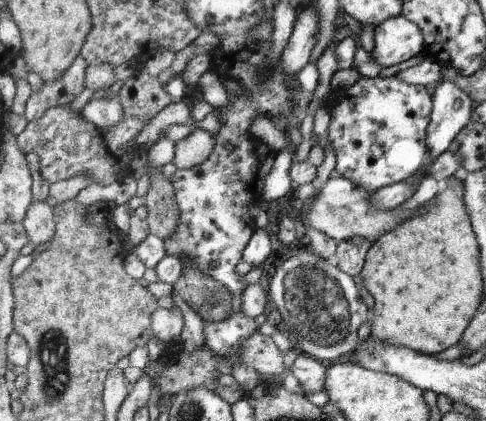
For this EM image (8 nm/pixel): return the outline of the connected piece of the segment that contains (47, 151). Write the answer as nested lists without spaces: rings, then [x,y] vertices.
[[[72,104],[60,105],[49,109],[46,116],[29,121],[28,128],[19,135],[19,143],[26,155],[36,152],[42,175],[52,184],[76,177],[103,186],[132,176],[133,160],[144,150],[138,143],[139,134],[147,124],[128,115],[117,127],[101,129],[82,113],[78,115]]]

